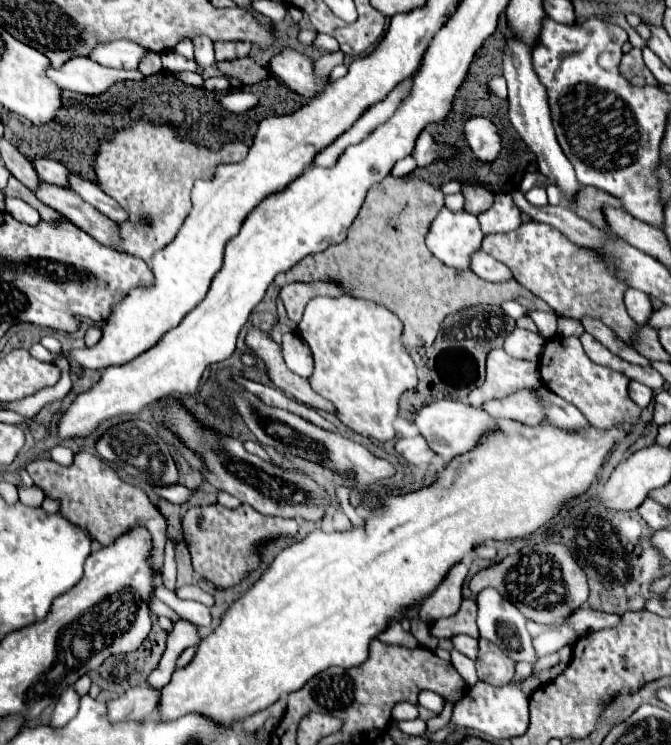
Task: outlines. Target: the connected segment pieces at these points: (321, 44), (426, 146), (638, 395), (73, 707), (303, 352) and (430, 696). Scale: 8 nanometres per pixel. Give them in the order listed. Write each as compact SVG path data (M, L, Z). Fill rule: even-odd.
M318 34L312 46L318 48L318 50L326 50L326 52L336 52L338 50L338 42L328 34Z
M422 130L418 140L416 140L416 146L414 146L414 152L412 152L412 158L416 160L418 166L428 166L432 164L434 160L440 160L440 158L448 158L448 156L454 156L458 150L454 146L440 146L432 140L432 136Z
M630 382L628 392L630 392L630 398L632 398L640 408L646 408L646 406L652 402L652 396L654 396L652 390L650 390L648 386L640 384L640 382Z
M74 686L66 688L64 694L58 698L56 702L56 708L54 708L54 716L52 716L52 726L62 726L62 724L68 724L68 720L72 720L78 712L78 706L80 706L80 696L78 692L74 690Z
M294 332L284 334L282 352L284 352L286 366L292 372L296 372L298 376L306 376L308 378L308 372L312 370L312 354L308 352L308 346L300 340L298 334L294 334Z
M424 690L424 692L420 694L420 704L422 704L424 708L436 712L436 714L440 714L440 710L444 710L444 698L440 698L436 692Z

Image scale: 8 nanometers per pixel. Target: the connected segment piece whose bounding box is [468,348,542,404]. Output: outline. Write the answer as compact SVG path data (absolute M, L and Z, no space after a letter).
M496 348L488 354L486 382L470 392L468 402L484 404L488 400L506 398L522 388L538 386L542 386L542 380L536 362L516 360L514 356L508 356L502 348Z

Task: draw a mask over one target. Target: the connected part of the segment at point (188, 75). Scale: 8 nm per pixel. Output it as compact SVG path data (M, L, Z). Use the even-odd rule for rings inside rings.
M175 72L173 73L176 78L179 80L182 80L185 84L196 86L196 87L202 87L204 84L204 80L198 73L193 72Z

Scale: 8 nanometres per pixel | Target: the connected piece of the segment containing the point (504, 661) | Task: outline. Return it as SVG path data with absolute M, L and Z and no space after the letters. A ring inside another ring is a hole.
M480 640L476 670L478 670L478 678L482 682L494 684L494 686L504 686L512 680L514 666L516 666L516 662L512 658L504 656L504 652L500 652L500 648L496 648L496 644L492 644L488 640Z

